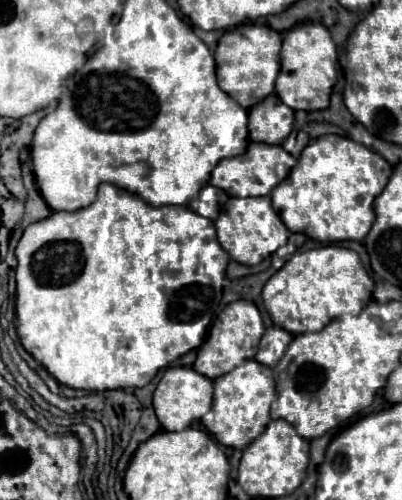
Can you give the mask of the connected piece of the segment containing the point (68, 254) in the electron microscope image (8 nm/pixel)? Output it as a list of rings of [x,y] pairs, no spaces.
[[[102,183],[98,189],[98,197],[92,205],[66,213],[54,211],[50,217],[28,225],[18,247],[16,247],[16,319],[18,319],[18,337],[24,349],[40,361],[58,383],[72,389],[88,389],[88,391],[108,391],[108,389],[126,389],[126,387],[144,387],[148,385],[156,371],[164,369],[172,361],[180,359],[188,351],[202,345],[206,339],[206,331],[216,315],[222,297],[222,281],[226,273],[226,265],[230,261],[228,253],[218,245],[214,223],[188,207],[168,205],[168,207],[152,207],[142,201],[138,195],[120,189],[110,183]]]

